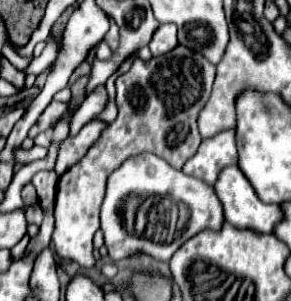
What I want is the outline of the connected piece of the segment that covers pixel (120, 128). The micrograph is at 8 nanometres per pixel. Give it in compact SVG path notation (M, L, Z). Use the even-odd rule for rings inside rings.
M182 45L166 55L152 57L150 61L136 57L130 71L118 75L116 121L106 125L98 143L94 143L94 147L90 147L90 151L58 181L52 243L60 259L72 259L86 269L94 267L92 237L100 229L100 205L106 191L106 179L124 159L142 151L152 151L172 167L182 169L182 165L198 151L202 139L196 117L210 97L214 75L216 67L204 55Z

